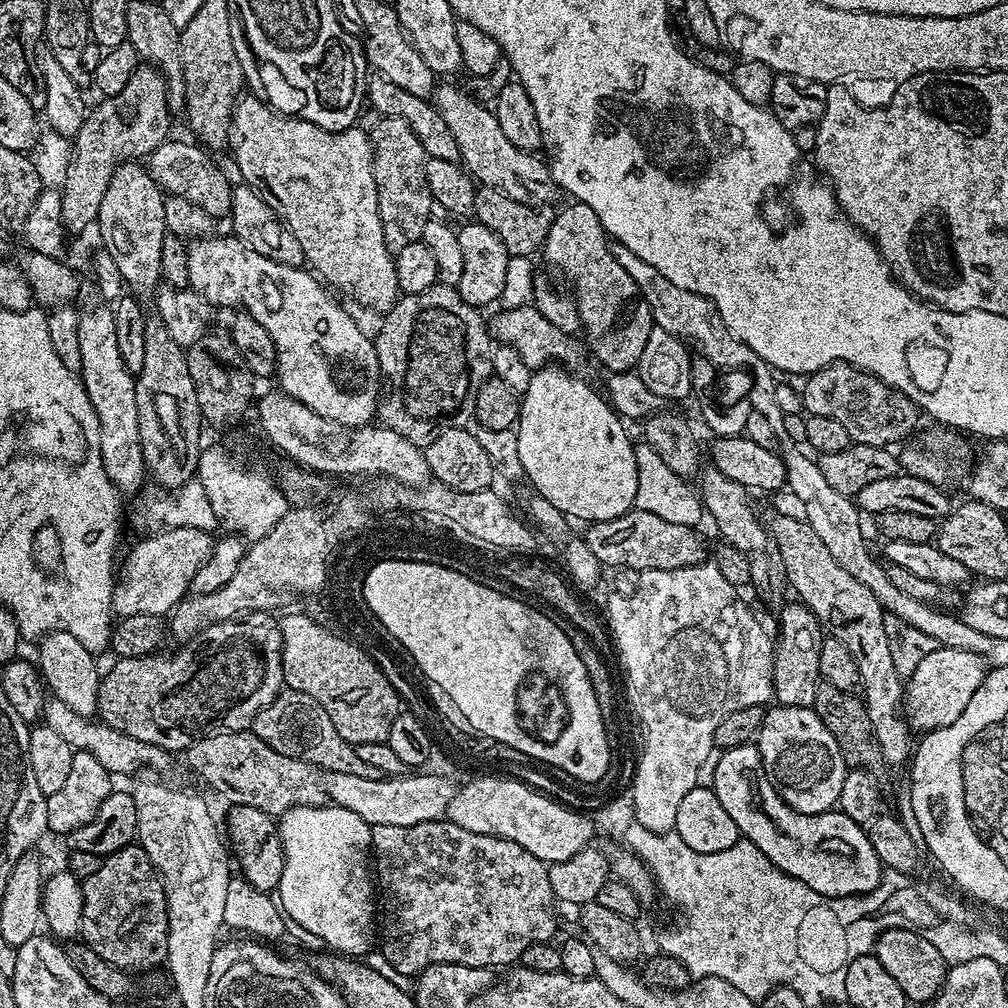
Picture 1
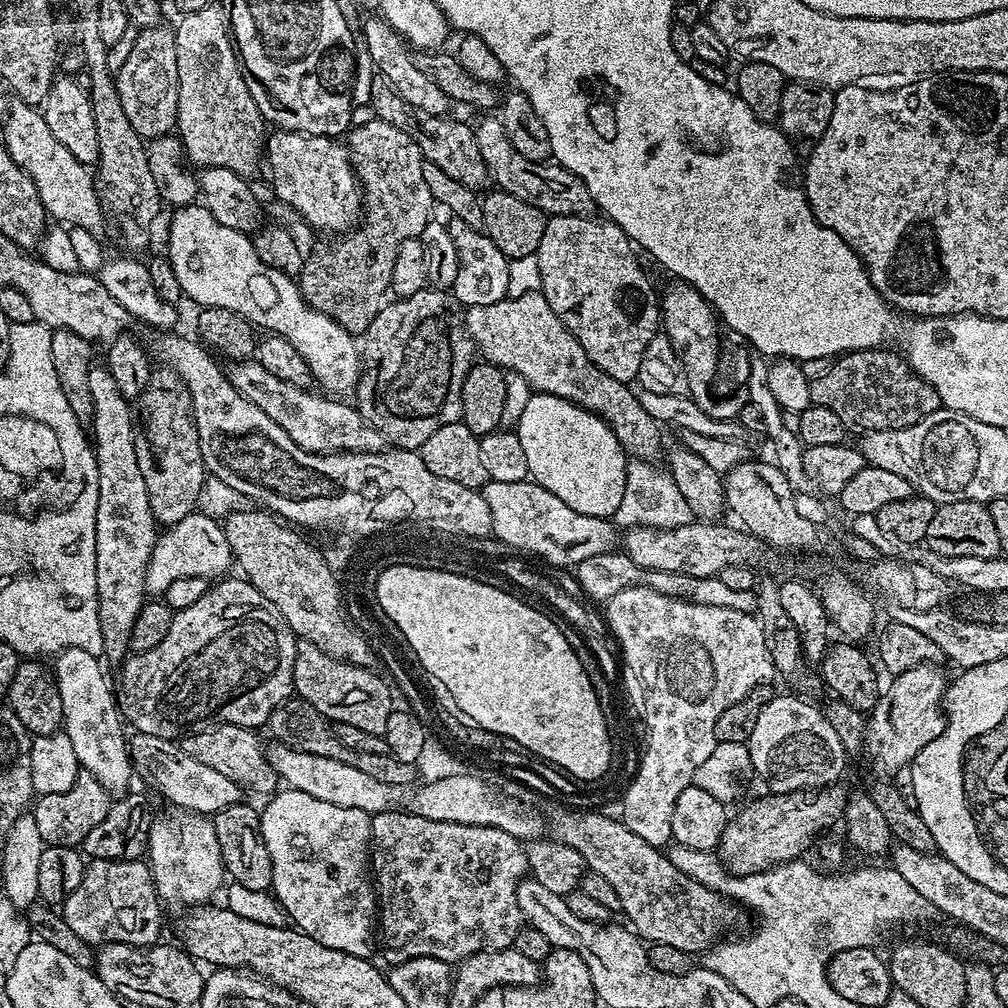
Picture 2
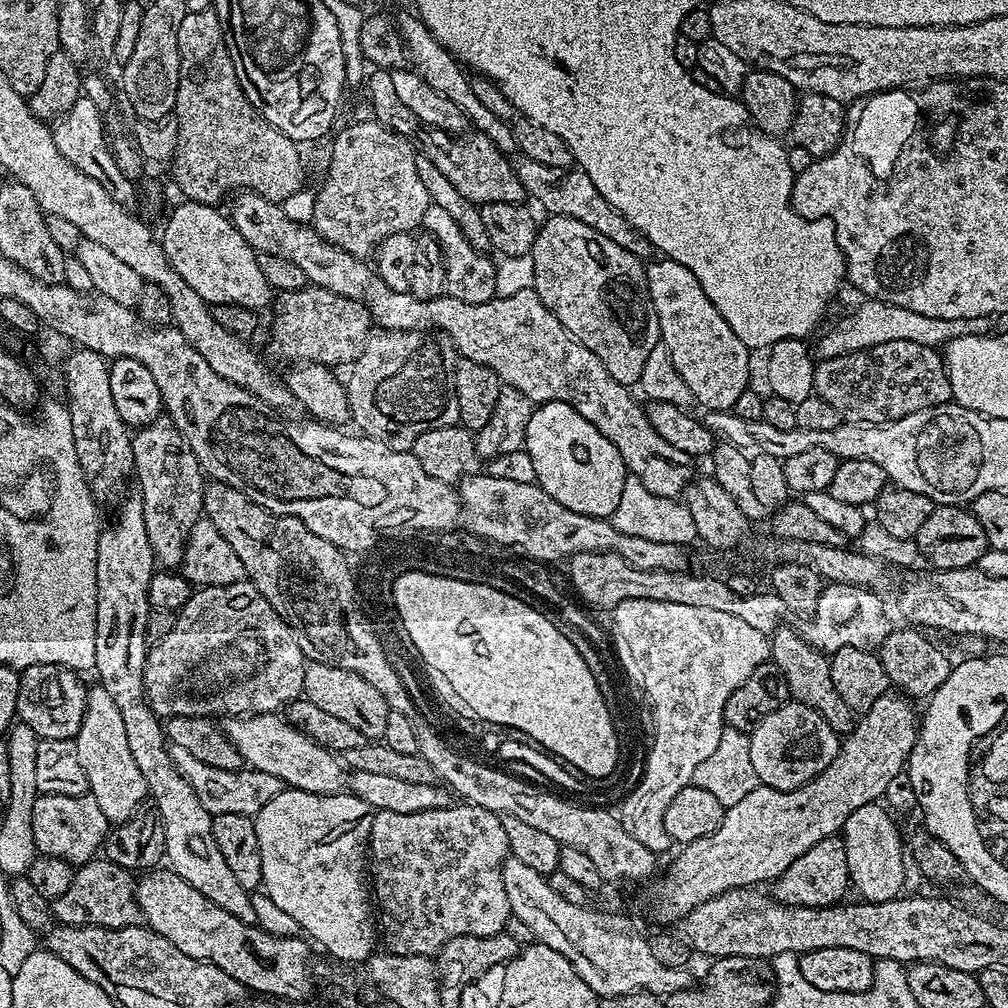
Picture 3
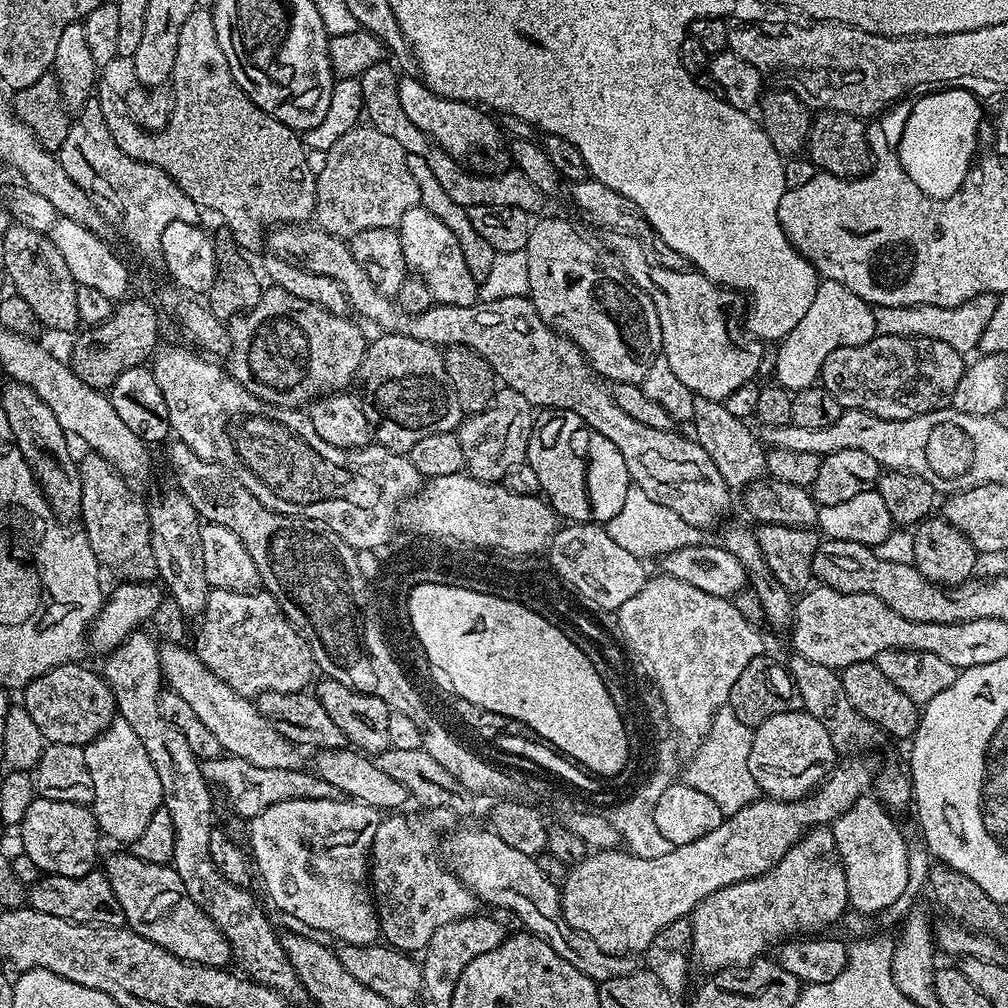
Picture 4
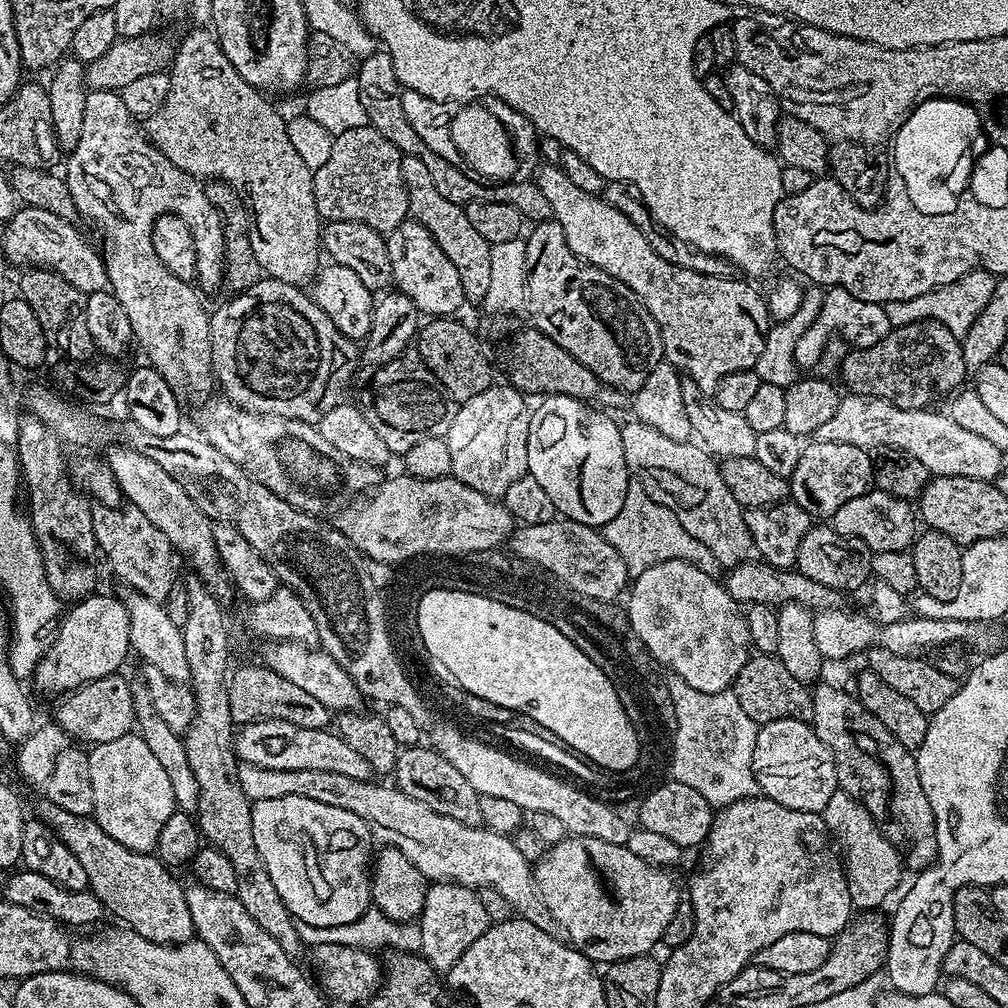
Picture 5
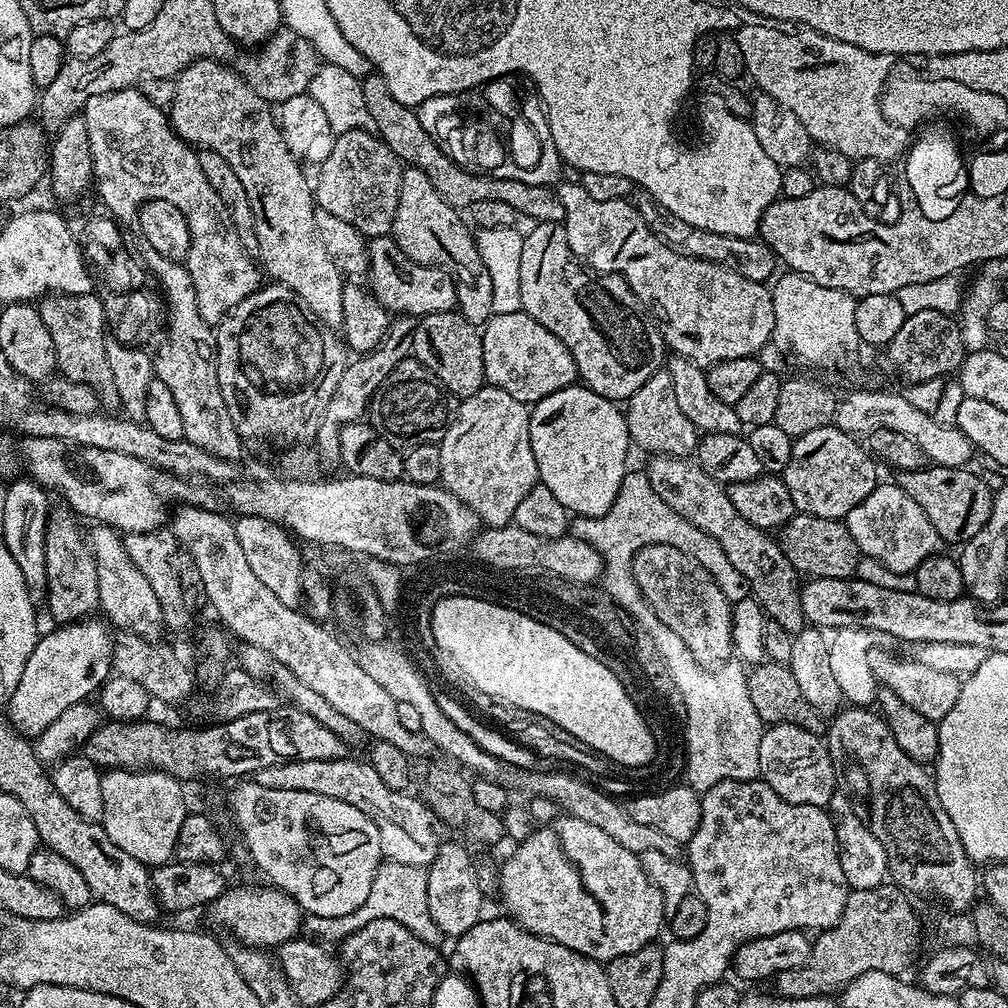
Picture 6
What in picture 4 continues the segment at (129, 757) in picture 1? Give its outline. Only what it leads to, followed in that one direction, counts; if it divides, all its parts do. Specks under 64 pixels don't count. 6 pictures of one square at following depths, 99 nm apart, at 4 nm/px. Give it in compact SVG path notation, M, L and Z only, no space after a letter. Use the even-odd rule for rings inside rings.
M227 754L221 755L218 760L206 760L201 763L200 769L209 785L224 791L228 804L240 816L251 818L262 814L270 806L278 802L291 800L307 800L309 802L331 802L337 799L338 793L330 782L326 782L315 771L287 768L286 770L266 770L266 766L254 766L246 762L246 758L238 758Z

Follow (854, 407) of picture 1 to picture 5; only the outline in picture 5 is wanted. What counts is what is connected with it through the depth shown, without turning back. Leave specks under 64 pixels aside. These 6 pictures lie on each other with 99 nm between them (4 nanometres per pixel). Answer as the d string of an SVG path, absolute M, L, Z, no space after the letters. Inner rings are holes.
M932 320L918 321L901 328L893 327L892 331L886 334L886 338L882 338L882 342L874 342L874 346L857 348L849 353L849 356L845 355L838 364L840 376L844 379L843 387L849 393L873 396L899 408L927 409L931 405L928 403L935 396L940 396L943 392L955 393L963 385L960 383L963 382L964 375L969 375L970 372L962 358L962 340L952 334L946 326Z

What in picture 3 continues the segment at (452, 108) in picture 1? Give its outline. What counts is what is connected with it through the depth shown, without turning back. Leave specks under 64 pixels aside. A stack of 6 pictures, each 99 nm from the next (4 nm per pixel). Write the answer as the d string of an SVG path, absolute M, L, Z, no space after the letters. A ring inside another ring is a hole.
M517 155L514 167L525 193L531 199L533 196L545 208L545 213L553 216L569 216L578 222L586 222L586 226L590 226L590 230L598 230L598 234L606 234L606 238L610 238L610 242L618 242L618 246L622 246L622 250L630 250L630 254L635 256L648 258L653 255L654 249L650 241L642 233L636 231L622 213L614 210L614 206L610 206L610 202L606 202L606 198L602 198L602 194L598 194L598 186L594 186L594 182L590 182L590 178L579 166L570 168L542 166L530 158Z

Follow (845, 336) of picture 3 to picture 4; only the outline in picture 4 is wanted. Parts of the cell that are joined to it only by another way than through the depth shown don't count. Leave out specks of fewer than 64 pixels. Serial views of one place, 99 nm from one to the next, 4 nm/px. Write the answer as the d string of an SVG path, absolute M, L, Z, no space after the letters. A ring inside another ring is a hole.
M992 292L980 294L958 307L940 307L923 304L910 307L873 307L876 331L892 337L924 337L945 342L962 354L969 354L979 347L982 331L997 309L999 297Z

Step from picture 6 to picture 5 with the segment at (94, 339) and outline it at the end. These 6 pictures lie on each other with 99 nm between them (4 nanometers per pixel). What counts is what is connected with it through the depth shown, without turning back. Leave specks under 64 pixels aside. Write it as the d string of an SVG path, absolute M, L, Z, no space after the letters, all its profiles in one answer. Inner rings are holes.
M39 266L29 267L20 276L19 299L25 300L34 310L42 330L49 341L61 348L63 355L69 360L91 361L94 356L94 345L90 338L90 326L86 326L86 302L88 297L82 290L70 286L66 278L62 278L51 268Z

